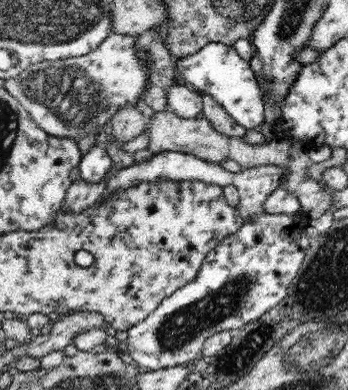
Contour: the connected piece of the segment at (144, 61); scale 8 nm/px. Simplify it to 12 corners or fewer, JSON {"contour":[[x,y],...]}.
{"contour":[[110,33],[5,89],[49,136],[98,137],[136,107],[153,58]]}

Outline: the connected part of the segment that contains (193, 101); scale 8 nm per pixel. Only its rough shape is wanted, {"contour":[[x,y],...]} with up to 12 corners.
{"contour":[[181,81],[168,89],[172,112],[184,119],[207,115],[204,95]]}

